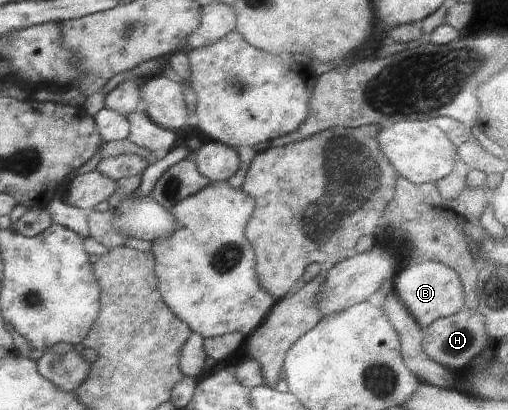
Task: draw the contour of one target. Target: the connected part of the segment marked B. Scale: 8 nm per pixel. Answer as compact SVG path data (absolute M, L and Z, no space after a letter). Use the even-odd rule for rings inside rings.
M424 261L404 264L388 283L399 297L406 310L416 320L421 329L427 328L433 321L442 316L449 316L465 305L465 289L454 273L454 269L436 261Z

